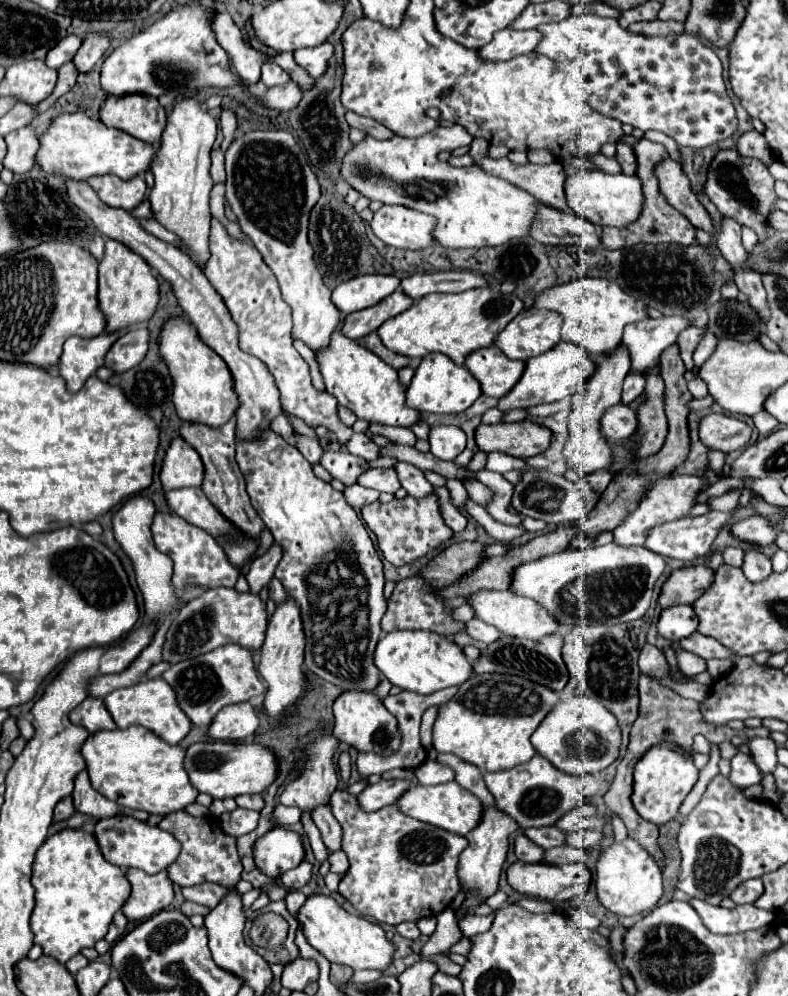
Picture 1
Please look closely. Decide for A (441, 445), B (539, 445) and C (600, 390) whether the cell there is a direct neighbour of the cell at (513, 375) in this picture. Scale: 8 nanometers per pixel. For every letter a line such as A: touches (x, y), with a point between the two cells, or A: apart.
A: apart
B: apart
C: apart

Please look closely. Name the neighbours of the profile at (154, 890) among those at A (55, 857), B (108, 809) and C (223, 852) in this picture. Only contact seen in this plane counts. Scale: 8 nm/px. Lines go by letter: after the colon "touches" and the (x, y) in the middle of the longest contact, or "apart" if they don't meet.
A: touches (130, 890)
B: apart
C: touches (169, 877)

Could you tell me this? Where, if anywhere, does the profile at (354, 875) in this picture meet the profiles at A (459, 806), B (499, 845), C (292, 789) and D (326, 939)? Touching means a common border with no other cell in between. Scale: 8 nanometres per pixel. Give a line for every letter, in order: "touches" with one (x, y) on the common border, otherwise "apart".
A: touches (428, 823)
B: touches (458, 860)
C: touches (331, 795)
D: touches (370, 919)

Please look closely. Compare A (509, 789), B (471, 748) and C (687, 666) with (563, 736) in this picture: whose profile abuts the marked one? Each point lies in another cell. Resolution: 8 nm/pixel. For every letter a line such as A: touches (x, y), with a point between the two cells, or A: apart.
A: touches (553, 765)
B: touches (538, 726)
C: apart

